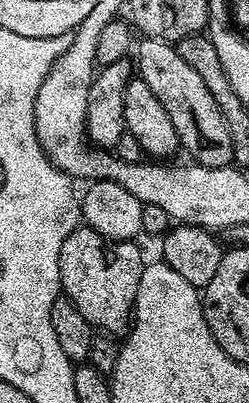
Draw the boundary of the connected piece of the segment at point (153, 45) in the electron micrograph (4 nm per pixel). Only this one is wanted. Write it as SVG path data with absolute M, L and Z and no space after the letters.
M143 37L138 40L133 59L137 64L138 78L149 85L149 90L157 96L161 105L165 105L165 113L169 113L169 118L173 120L180 148L184 152L188 151L200 167L232 166L233 145L229 141L225 117L217 101L213 101L213 93L209 93L205 81L201 81L200 75L181 58L178 46L163 39Z

